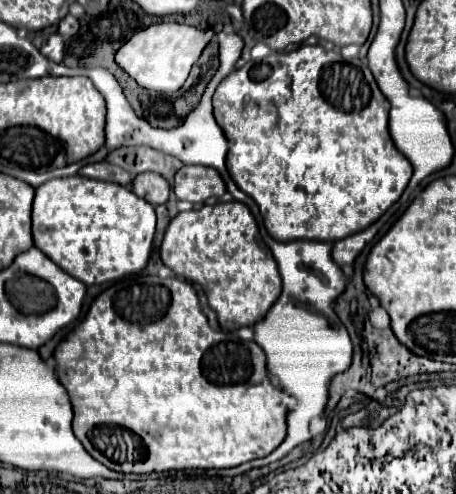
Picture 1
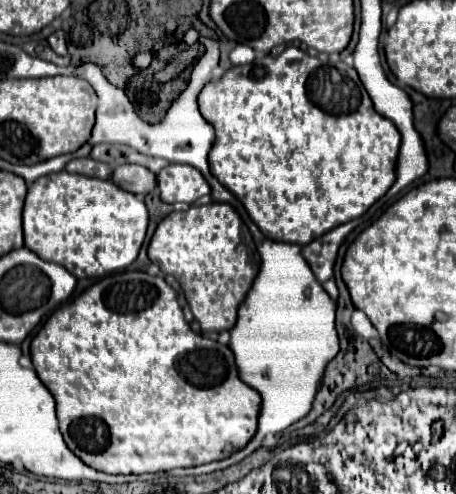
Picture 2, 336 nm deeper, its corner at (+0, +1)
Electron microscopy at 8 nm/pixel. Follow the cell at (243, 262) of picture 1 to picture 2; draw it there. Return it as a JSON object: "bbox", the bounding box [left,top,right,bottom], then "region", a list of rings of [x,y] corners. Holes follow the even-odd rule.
{"bbox":[149,202,257,332],"region":[[[213,202],[207,206],[191,206],[183,212],[171,212],[165,216],[149,244],[149,260],[163,268],[165,274],[171,274],[179,280],[181,288],[185,290],[187,302],[191,306],[191,312],[195,320],[201,324],[203,332],[221,332],[221,330],[231,330],[237,322],[237,306],[243,302],[247,296],[255,276],[257,268],[249,256],[249,248],[243,240],[243,222],[237,210],[229,204]]]}

